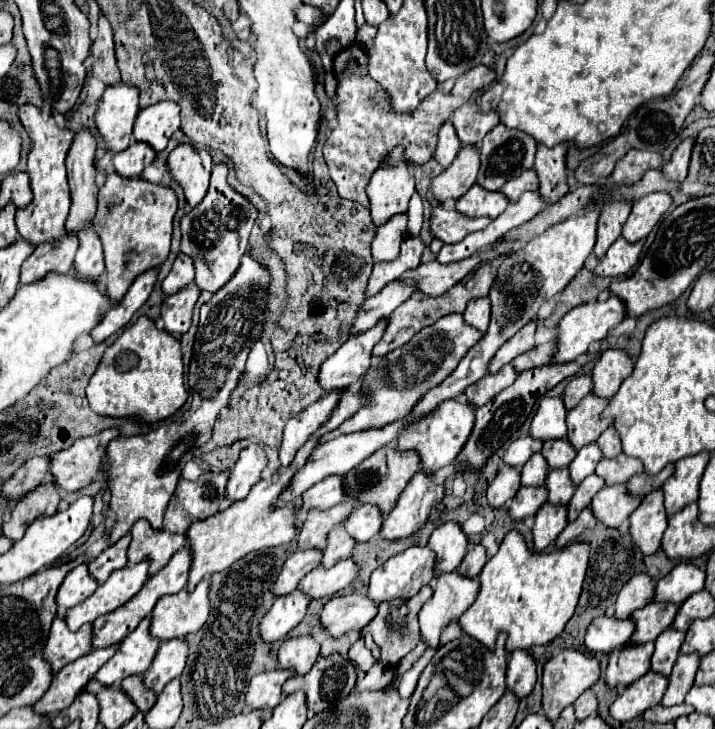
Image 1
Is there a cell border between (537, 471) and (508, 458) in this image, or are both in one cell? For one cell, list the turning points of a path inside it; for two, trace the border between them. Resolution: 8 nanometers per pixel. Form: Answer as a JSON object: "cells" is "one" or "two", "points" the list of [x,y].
{"cells":"two","points":[[520,470],[523,468],[523,465],[525,465],[525,463],[527,463],[527,461],[529,461],[529,459],[535,453],[541,452]]}

